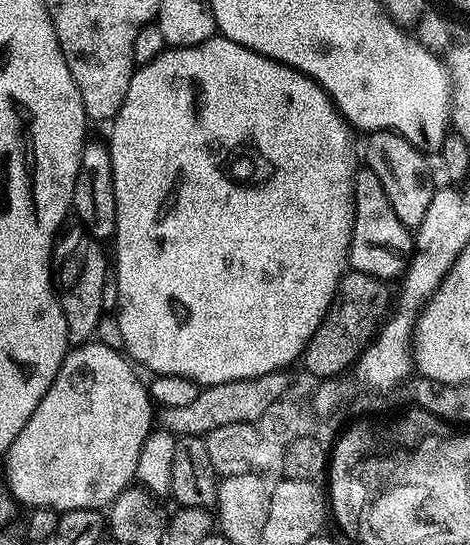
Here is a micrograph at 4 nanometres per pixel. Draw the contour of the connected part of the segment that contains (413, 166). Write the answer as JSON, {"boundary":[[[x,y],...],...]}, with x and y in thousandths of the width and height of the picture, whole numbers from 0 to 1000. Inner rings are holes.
{"boundary":[[[791,244],[777,257],[777,301],[800,321],[800,328],[809,328],[817,358],[826,358],[826,372],[834,372],[834,387],[843,387],[843,402],[866,420],[887,422],[889,413],[902,409],[902,393],[911,389],[911,372],[919,372],[926,350],[917,332],[919,303],[906,297],[909,283],[847,244]]]}

